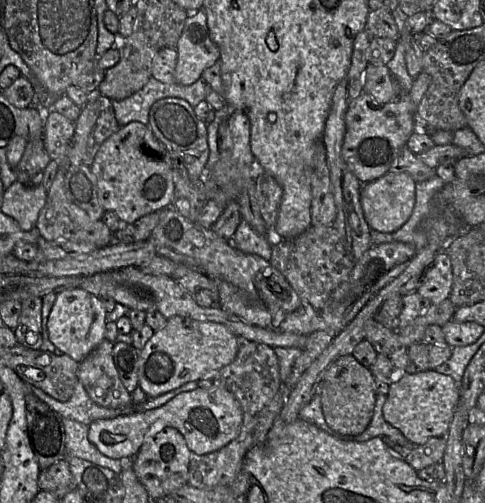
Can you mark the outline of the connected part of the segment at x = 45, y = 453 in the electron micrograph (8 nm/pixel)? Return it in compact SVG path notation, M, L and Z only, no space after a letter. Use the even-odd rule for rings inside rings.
M26 396L26 425L31 449L41 470L65 460L62 416L37 396Z

